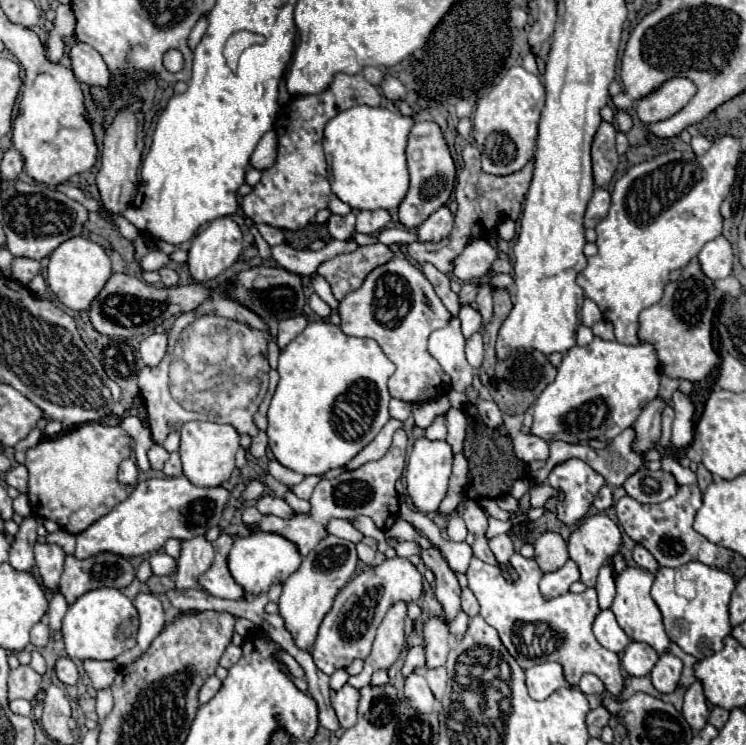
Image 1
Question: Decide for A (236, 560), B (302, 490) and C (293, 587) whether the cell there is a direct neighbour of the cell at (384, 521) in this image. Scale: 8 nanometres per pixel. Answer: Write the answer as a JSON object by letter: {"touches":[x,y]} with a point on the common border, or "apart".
{"A":{"touches":[283,537]},"B":{"touches":[314,487]},"C":{"touches":[315,546]}}

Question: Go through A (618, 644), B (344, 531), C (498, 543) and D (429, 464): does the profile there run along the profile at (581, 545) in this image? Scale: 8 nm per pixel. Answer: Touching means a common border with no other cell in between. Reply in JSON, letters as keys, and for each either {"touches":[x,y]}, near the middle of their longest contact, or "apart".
{"A":"apart","B":"apart","C":"apart","D":"apart"}

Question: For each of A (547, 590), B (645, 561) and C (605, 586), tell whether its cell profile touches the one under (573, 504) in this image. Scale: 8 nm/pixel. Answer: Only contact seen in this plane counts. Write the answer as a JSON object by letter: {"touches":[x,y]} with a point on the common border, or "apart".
{"A":"apart","B":"apart","C":"apart"}

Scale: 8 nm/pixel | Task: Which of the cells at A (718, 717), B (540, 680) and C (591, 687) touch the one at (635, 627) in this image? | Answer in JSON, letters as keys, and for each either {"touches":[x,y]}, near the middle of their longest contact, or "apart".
{"A":"apart","B":"apart","C":"apart"}

